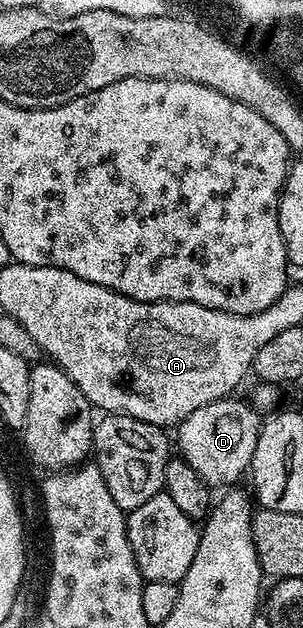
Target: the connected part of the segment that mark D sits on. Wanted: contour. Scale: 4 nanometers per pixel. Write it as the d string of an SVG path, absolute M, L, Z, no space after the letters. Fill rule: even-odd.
M237 398L215 400L206 406L198 406L175 429L174 444L180 447L179 459L185 460L208 483L209 489L219 490L234 486L246 476L252 467L254 446L258 442L262 416L251 403L244 404Z

